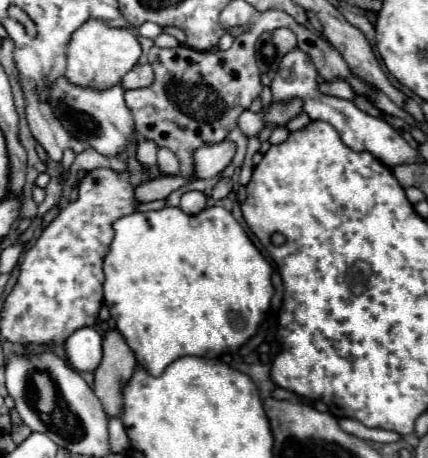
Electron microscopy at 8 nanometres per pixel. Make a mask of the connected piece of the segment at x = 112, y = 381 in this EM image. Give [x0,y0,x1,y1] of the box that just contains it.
[93,329,137,417]

